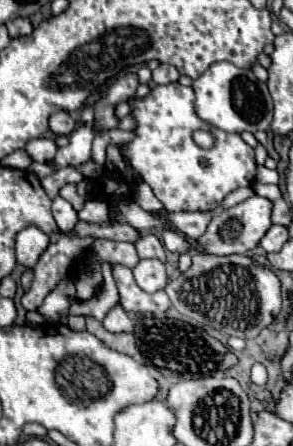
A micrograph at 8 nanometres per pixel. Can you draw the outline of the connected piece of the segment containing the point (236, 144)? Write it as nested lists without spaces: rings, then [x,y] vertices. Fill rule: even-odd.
[[[178,82],[156,86],[150,90],[146,98],[132,98],[129,100],[132,107],[132,116],[136,120],[136,138],[128,144],[124,144],[124,154],[128,156],[130,164],[140,172],[142,180],[152,188],[154,196],[164,204],[168,212],[194,212],[194,210],[214,210],[218,204],[228,196],[232,190],[240,186],[250,186],[256,176],[256,162],[254,162],[254,150],[238,136],[228,134],[224,130],[218,130],[212,126],[212,134],[216,136],[216,150],[202,150],[194,140],[194,130],[206,130],[206,122],[202,122],[196,116],[194,110],[194,90],[188,86],[180,86]],[[200,160],[206,160],[208,166],[202,166]]]

